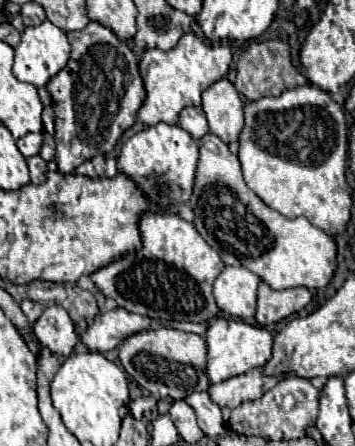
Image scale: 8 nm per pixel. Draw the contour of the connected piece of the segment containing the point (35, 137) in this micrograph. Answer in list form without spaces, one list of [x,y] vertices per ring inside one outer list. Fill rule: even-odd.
[[[27,133],[17,141],[17,147],[23,157],[33,157],[41,149],[41,133]]]

